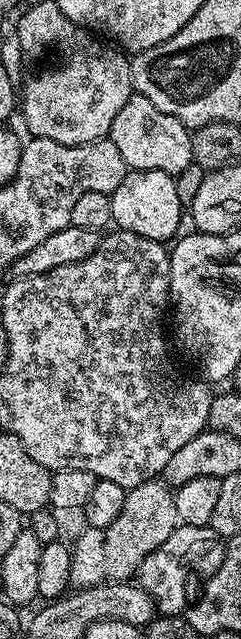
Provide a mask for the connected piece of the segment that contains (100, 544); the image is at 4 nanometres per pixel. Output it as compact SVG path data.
M151 480L126 491L124 508L108 528L86 526L83 534L72 542L72 576L75 587L102 586L106 582L133 579L141 564L180 525L176 516L174 490L165 481Z

